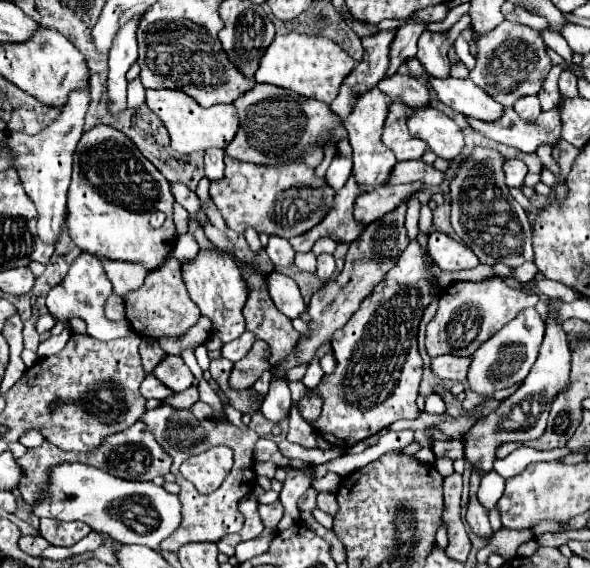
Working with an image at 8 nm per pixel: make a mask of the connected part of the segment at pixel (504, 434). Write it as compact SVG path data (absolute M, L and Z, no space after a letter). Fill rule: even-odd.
M549 300L549 318L547 318L547 332L545 332L545 340L541 344L539 350L539 358L533 364L529 376L523 380L521 388L509 396L507 400L503 400L497 410L493 410L491 414L487 414L485 418L477 420L465 434L463 434L463 450L465 450L465 460L469 460L471 468L487 474L493 470L493 462L495 462L495 454L497 448L503 442L527 442L527 440L535 440L543 434L545 424L547 424L547 416L551 410L551 402L555 400L555 394L561 394L563 390L567 390L569 386L569 366L571 366L571 354L567 348L567 338L563 332L563 326L559 322L555 322L553 314L551 314L551 304L555 304L559 300Z

